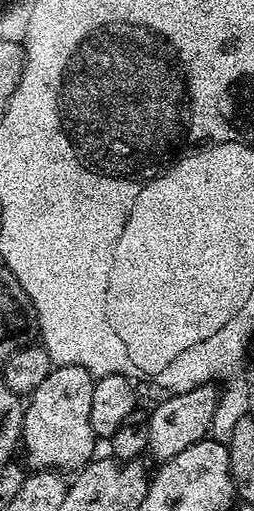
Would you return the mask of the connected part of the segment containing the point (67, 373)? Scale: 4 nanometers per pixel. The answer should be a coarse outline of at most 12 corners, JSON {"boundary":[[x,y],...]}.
{"boundary":[[55,366],[26,399],[21,446],[36,471],[92,461],[95,383]]}

